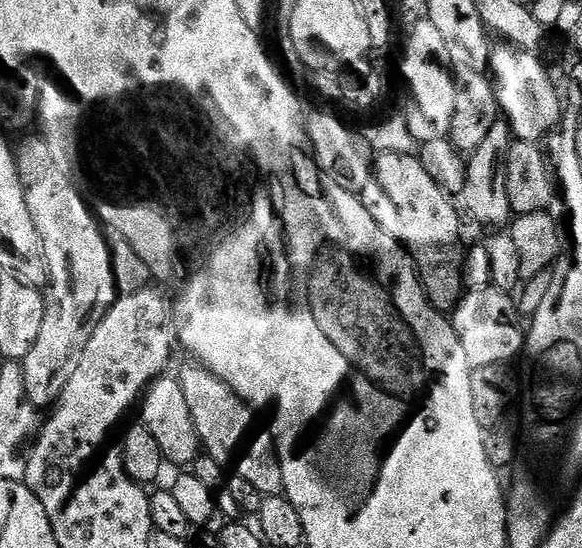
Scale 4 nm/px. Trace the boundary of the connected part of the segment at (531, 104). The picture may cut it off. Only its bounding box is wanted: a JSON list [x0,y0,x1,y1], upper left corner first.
[489,44,563,143]

